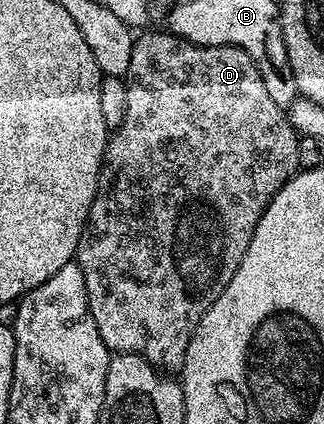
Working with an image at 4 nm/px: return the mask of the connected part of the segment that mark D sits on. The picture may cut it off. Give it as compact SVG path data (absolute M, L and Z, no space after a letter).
M148 30L137 35L132 45L128 75L124 80L126 118L122 118L122 126L115 128L109 135L108 145L104 148L104 164L100 168L98 190L94 194L88 220L80 235L74 262L82 270L82 278L86 278L90 314L109 353L133 352L152 363L153 368L176 374L184 367L186 350L206 310L214 306L222 290L226 290L230 278L234 278L266 206L301 167L300 136L289 122L285 109L280 108L274 98L270 98L266 82L262 82L262 74L258 74L258 66L254 66L246 50L236 48L233 44L191 44L181 36L173 36L167 30L156 31L158 30Z

